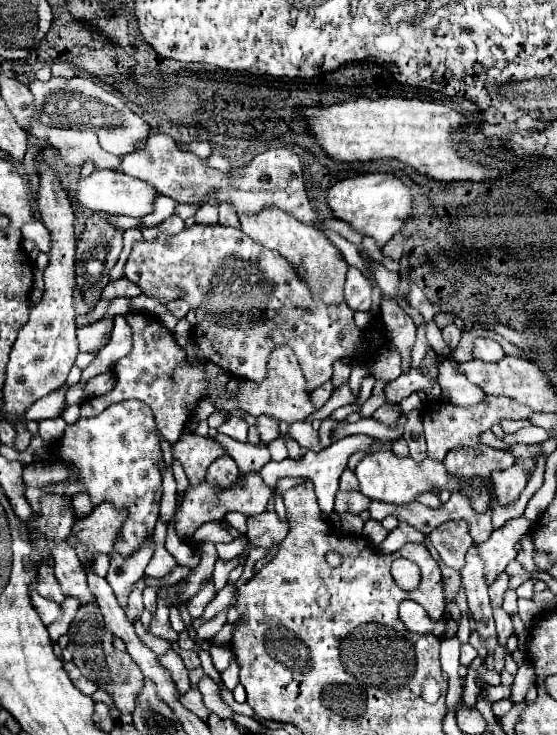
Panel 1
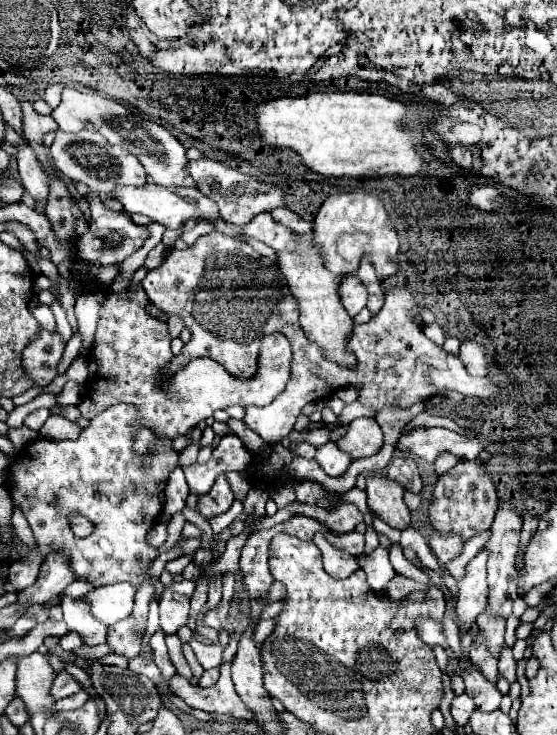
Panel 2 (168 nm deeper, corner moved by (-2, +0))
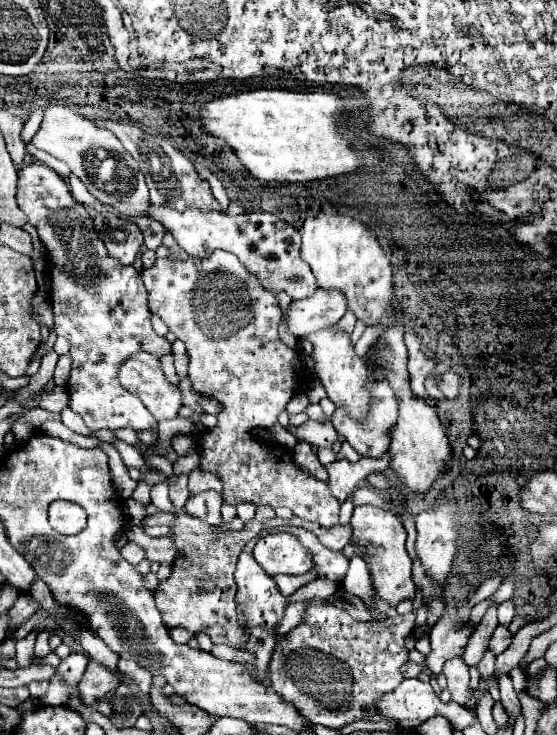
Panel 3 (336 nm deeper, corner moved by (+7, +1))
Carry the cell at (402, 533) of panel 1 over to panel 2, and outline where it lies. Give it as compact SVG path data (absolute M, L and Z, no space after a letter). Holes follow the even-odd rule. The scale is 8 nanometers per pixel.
M378 545L372 553L360 555L360 557L358 557L358 565L366 571L368 583L370 583L372 589L376 589L376 591L386 589L388 581L396 575L396 571L390 569L388 551L386 551L384 547L380 547L380 545Z

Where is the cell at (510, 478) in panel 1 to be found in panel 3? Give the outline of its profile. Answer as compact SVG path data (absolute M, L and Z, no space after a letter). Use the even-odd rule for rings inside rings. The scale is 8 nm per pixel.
M493 604L493 606L489 606L489 610L487 610L483 622L481 622L481 624L475 628L475 632L471 634L469 644L467 644L467 648L465 648L463 656L461 656L467 666L477 666L477 664L481 662L481 658L483 658L487 646L489 646L491 634L493 634L493 630L497 628L497 624L499 624L499 622L497 622L497 606Z

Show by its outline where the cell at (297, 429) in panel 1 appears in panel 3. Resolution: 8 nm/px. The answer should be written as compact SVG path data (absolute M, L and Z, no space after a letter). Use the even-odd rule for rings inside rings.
M386 452L379 458L362 457L359 462L351 464L347 460L337 460L327 466L329 470L329 488L333 496L343 504L351 494L353 488L365 480L371 472L384 471L389 467L390 456Z

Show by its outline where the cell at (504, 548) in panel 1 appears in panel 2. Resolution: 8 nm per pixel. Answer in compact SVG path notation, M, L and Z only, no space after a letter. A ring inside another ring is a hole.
M482 549L466 567L466 577L458 581L458 617L464 623L464 629L470 629L478 613L484 611L488 603L490 585L486 581L486 561L488 555Z

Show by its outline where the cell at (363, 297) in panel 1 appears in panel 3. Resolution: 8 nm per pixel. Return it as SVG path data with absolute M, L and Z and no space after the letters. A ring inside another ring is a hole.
M321 288L305 300L291 302L285 314L289 332L299 340L301 336L309 336L309 332L329 328L341 320L347 310L345 304L347 300L343 292L327 292Z

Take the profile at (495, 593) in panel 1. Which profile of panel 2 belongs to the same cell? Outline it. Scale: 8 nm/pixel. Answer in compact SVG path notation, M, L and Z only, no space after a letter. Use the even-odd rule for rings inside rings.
M488 609L478 617L478 627L486 633L486 645L494 653L494 657L500 655L500 649L504 645L504 631L506 631L506 619L504 617L490 617Z

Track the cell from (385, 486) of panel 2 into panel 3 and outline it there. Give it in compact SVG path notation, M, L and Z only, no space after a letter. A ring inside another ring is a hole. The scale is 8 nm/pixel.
M361 506L361 508L355 508L353 512L351 530L353 530L351 544L357 548L363 548L363 558L367 558L367 564L371 570L371 582L375 586L377 596L389 606L397 606L403 600L413 600L417 592L415 582L411 580L413 560L409 558L405 550L407 532L401 520L389 510L381 510L375 506Z

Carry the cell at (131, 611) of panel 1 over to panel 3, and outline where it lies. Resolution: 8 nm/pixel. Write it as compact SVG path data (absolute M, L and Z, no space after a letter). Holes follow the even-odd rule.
M89 660L83 680L79 682L79 694L87 706L95 708L97 712L109 718L113 714L113 706L107 702L107 694L115 692L117 686L119 686L119 678L115 676L115 672L107 670L103 664L95 660Z

